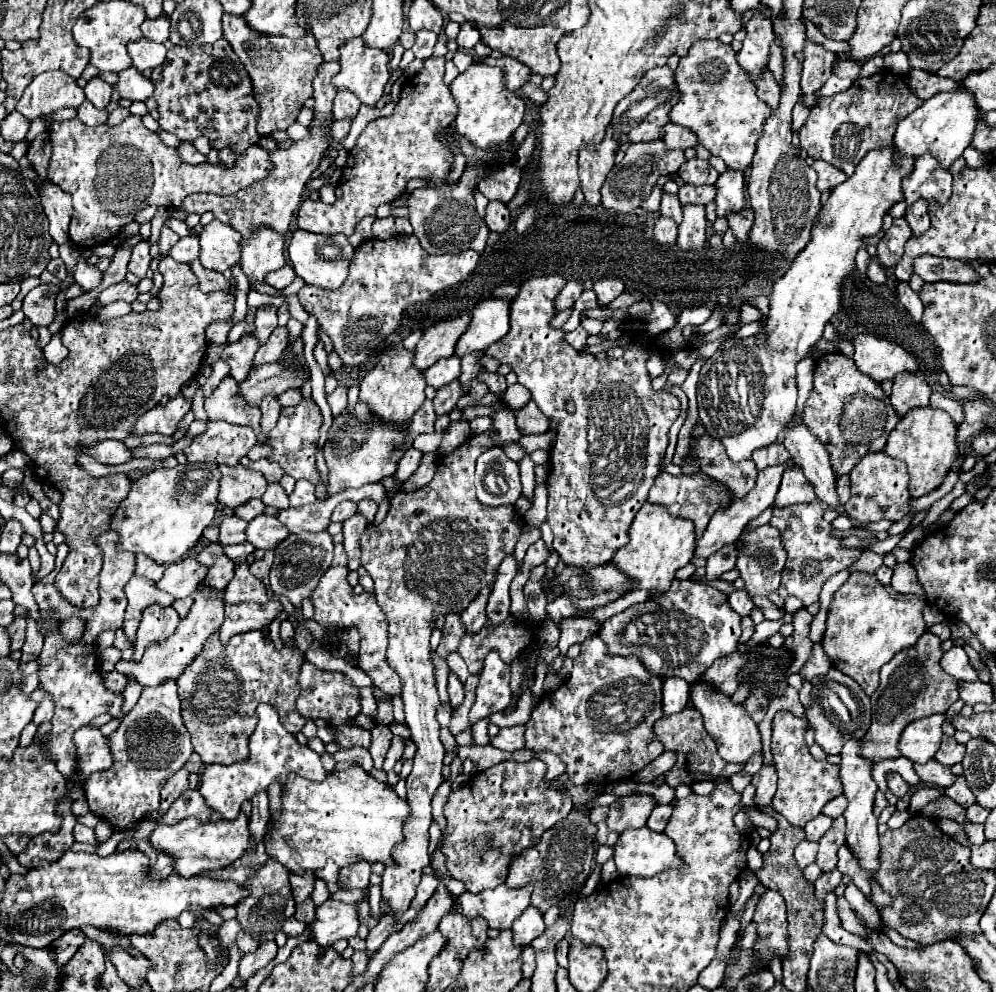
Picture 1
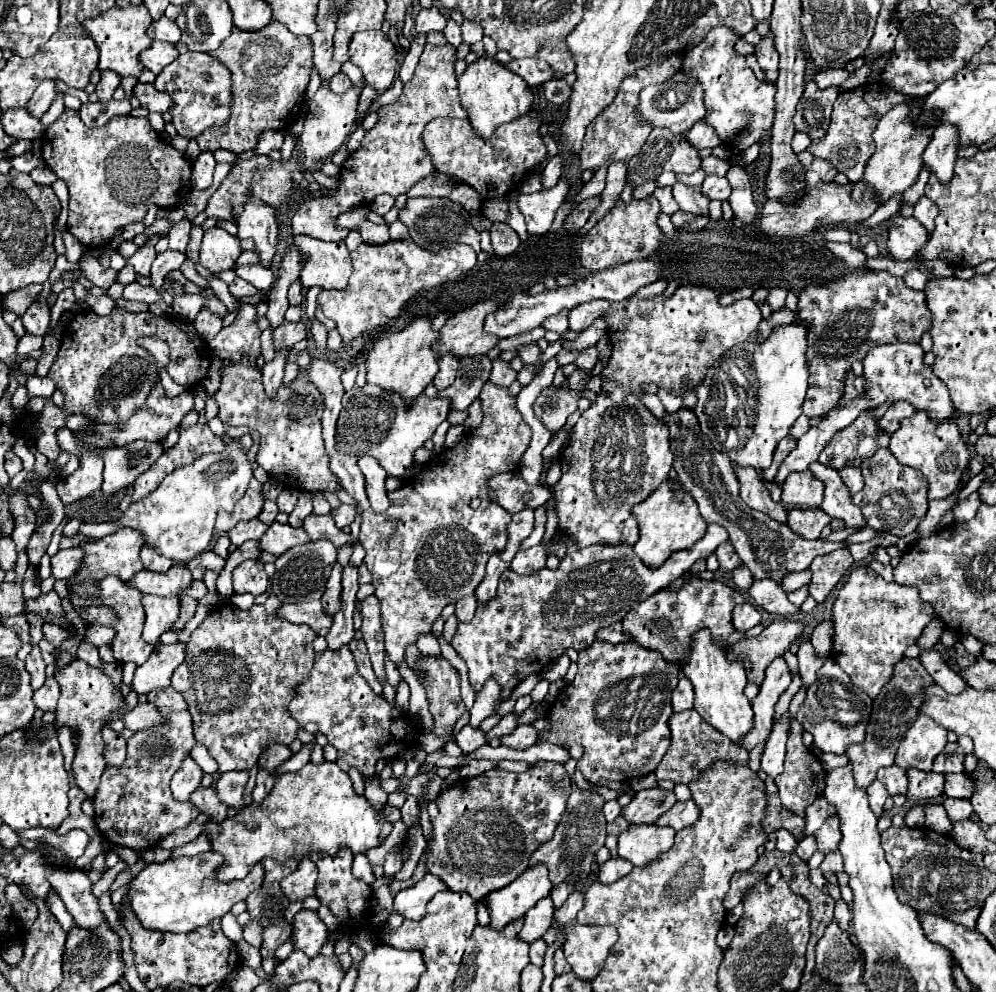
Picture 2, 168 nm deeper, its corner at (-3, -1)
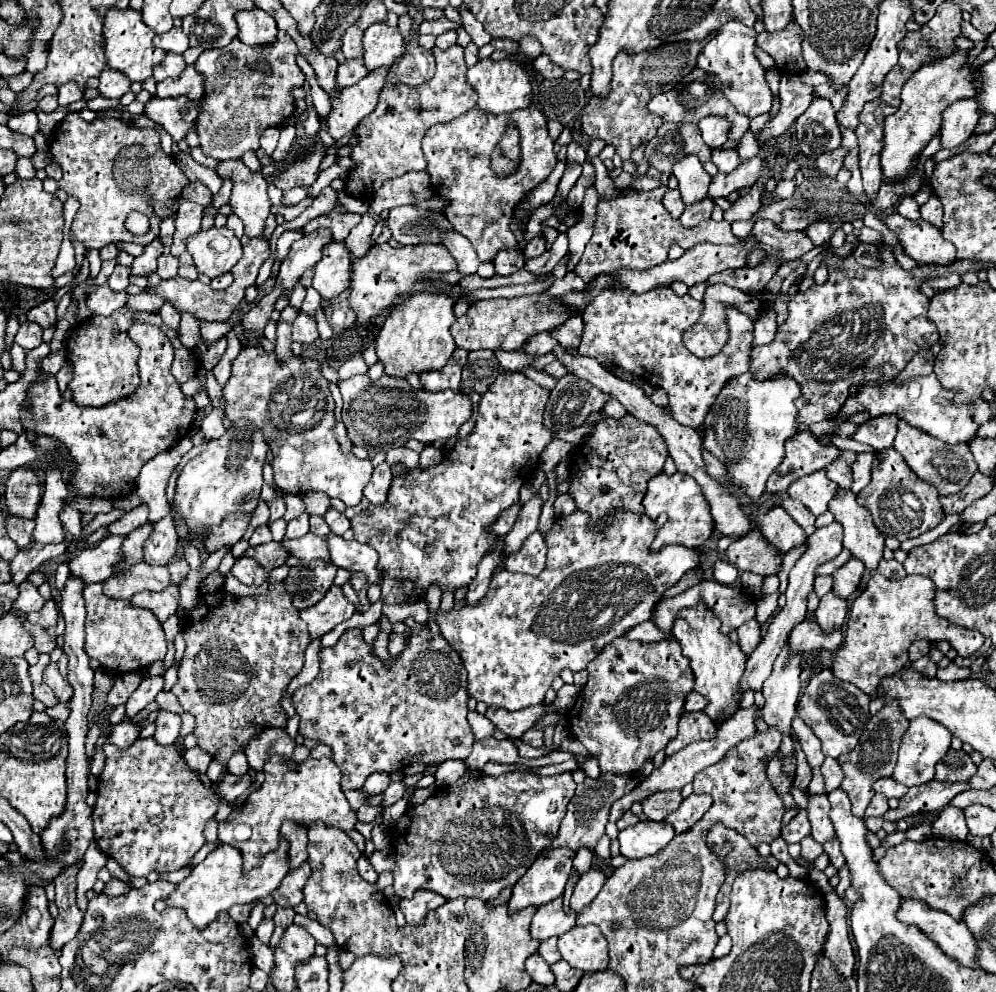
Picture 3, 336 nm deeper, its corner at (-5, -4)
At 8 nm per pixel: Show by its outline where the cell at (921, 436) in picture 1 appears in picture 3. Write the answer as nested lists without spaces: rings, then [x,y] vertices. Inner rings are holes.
[[[899,421],[897,425],[897,437],[893,441],[893,449],[899,451],[905,459],[905,463],[911,467],[911,471],[933,485],[939,495],[953,495],[959,493],[973,473],[977,471],[977,463],[969,451],[967,443],[961,445],[945,445],[943,441],[937,441],[935,437],[929,437],[927,433],[921,433],[921,429],[911,429],[907,421]]]

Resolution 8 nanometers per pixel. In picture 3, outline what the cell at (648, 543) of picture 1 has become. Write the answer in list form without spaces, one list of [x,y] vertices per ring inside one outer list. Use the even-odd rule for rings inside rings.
[[[661,473],[653,479],[649,479],[643,507],[645,507],[645,515],[651,519],[657,519],[661,513],[667,513],[667,517],[669,517],[667,523],[657,529],[657,535],[649,547],[651,551],[657,551],[663,545],[671,545],[671,543],[685,545],[685,547],[699,547],[709,539],[709,535],[713,531],[713,519],[709,515],[707,499],[703,497],[701,487],[689,475],[675,473],[669,477],[669,475]]]

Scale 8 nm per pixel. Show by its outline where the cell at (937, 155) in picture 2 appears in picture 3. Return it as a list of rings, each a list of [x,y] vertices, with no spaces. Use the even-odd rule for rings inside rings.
[[[965,99],[949,105],[949,109],[943,111],[941,147],[959,149],[971,137],[977,121],[979,121],[979,111],[973,99]]]

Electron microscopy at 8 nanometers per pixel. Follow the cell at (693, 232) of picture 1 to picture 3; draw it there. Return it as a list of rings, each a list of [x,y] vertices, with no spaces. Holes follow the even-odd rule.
[[[691,155],[685,157],[683,161],[677,161],[673,175],[679,179],[679,191],[685,205],[693,205],[707,197],[711,177],[703,171],[703,165],[699,163],[697,157]]]

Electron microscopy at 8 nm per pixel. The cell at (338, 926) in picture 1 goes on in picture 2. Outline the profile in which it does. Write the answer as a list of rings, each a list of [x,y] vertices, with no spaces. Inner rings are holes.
[[[301,910],[293,918],[293,934],[291,942],[295,950],[303,950],[307,958],[315,958],[321,946],[327,942],[327,926],[319,920],[317,912]]]

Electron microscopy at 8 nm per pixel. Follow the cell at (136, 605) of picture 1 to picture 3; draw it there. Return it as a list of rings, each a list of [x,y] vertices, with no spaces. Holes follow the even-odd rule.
[[[103,583],[85,585],[83,589],[87,619],[85,619],[85,653],[97,659],[101,667],[127,673],[149,667],[153,661],[165,657],[167,641],[161,623],[149,609],[135,607],[131,601],[111,599],[103,595]]]

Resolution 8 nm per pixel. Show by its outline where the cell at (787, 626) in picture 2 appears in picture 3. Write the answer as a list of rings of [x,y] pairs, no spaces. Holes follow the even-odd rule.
[[[805,619],[799,625],[795,625],[793,631],[789,633],[789,641],[787,641],[787,645],[789,645],[789,649],[793,649],[793,653],[809,653],[809,651],[819,651],[819,649],[835,651],[835,649],[839,649],[841,643],[843,643],[841,629],[827,635],[811,619]]]

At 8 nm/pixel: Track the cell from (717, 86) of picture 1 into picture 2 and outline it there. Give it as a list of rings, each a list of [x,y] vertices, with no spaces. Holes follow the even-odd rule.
[[[717,26],[707,34],[707,38],[703,38],[701,44],[685,54],[683,72],[695,74],[705,88],[705,106],[709,108],[705,122],[717,130],[725,145],[745,150],[753,142],[763,140],[773,126],[775,86],[763,84],[755,78],[753,70],[745,62],[745,56],[735,52],[737,40],[741,40],[741,34],[733,28]]]

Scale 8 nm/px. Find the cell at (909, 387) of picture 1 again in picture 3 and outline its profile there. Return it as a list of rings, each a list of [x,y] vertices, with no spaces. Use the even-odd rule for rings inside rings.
[[[877,417],[865,421],[859,431],[855,433],[855,441],[871,445],[875,451],[883,451],[893,445],[895,433],[897,433],[899,417]]]

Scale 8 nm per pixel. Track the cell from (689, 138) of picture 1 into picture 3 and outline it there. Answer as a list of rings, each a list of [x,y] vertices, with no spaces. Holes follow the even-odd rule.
[[[705,117],[701,119],[699,123],[699,129],[701,129],[701,135],[703,135],[703,141],[711,147],[711,149],[717,149],[721,147],[725,141],[727,141],[727,131],[729,131],[729,123],[721,117]]]

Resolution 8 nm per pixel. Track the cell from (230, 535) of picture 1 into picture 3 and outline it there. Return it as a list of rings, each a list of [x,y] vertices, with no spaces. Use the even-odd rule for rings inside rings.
[[[261,525],[255,529],[255,533],[251,535],[249,539],[249,545],[263,545],[263,543],[269,543],[271,541],[271,531],[267,525]]]

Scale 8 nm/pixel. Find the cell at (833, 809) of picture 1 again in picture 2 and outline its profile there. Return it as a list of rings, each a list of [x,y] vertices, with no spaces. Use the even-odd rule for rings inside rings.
[[[817,798],[811,806],[807,806],[805,810],[805,830],[803,834],[809,836],[809,834],[815,834],[815,830],[819,830],[819,826],[831,816],[835,814],[835,810],[831,810],[831,804],[823,798]]]

